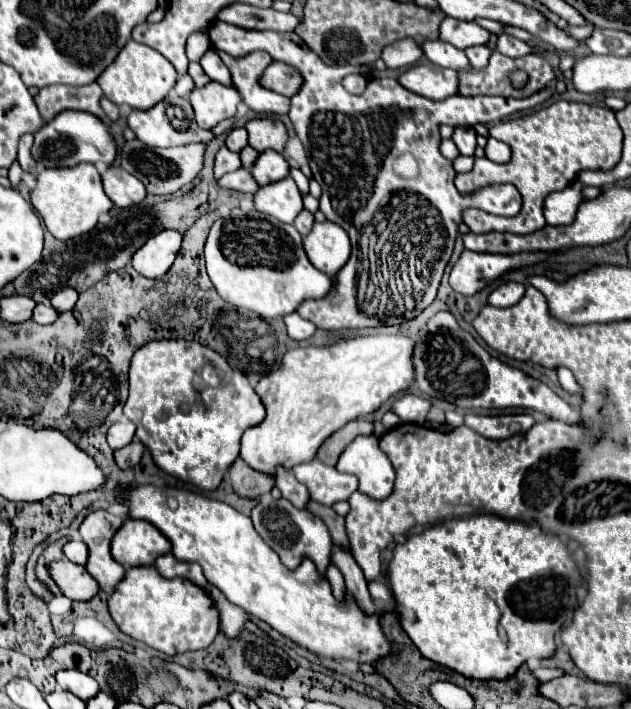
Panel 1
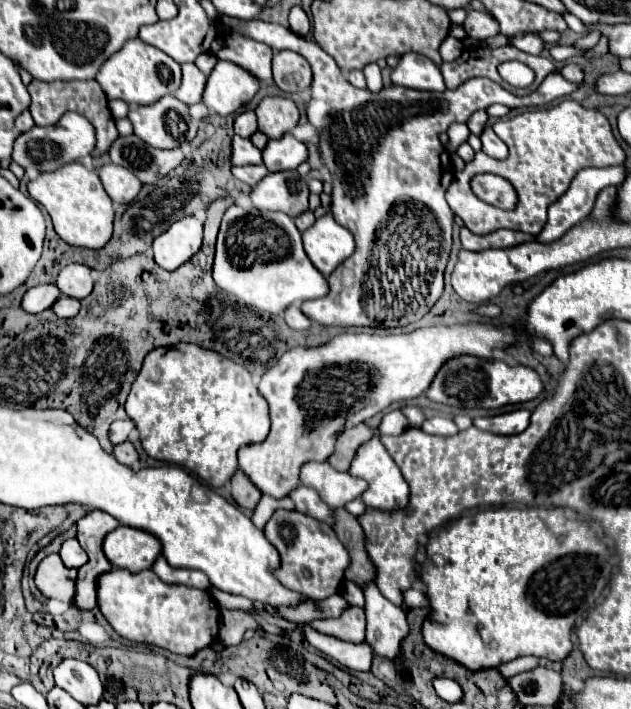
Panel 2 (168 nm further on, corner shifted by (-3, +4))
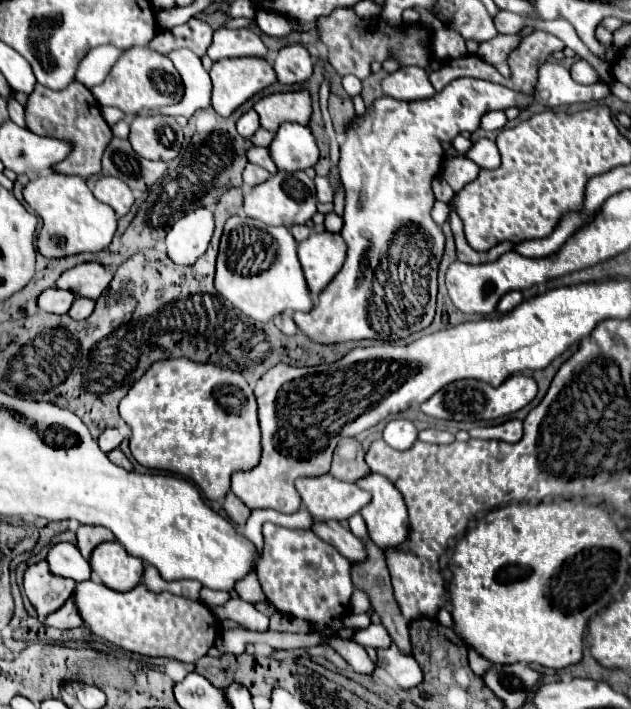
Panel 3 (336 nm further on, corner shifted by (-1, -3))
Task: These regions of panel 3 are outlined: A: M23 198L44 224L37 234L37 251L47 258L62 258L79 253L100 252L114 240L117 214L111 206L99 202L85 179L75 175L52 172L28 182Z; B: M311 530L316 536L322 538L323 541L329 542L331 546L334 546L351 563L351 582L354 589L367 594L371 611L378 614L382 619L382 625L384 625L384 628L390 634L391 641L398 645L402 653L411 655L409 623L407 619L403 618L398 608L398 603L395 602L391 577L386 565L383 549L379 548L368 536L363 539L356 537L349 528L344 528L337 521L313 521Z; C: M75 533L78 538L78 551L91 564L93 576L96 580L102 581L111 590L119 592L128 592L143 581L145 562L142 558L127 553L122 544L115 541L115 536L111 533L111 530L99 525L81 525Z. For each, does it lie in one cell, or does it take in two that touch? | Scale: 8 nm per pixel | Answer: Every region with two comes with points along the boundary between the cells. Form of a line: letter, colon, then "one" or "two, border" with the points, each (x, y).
A: one
B: two, border (363, 539), (365, 557), (363, 560), (351, 563)
C: two, border (114, 541), (103, 541), (100, 543), (91, 552), (89, 560)

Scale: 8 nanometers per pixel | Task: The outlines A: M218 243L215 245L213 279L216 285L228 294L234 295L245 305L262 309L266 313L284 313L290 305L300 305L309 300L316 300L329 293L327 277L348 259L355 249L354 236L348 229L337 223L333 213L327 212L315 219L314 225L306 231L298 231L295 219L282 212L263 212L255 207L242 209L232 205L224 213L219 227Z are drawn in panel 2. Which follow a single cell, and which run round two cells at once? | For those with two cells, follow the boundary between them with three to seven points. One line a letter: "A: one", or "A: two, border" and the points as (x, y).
A: two, border (301, 232), (303, 250), (307, 258), (326, 278)

